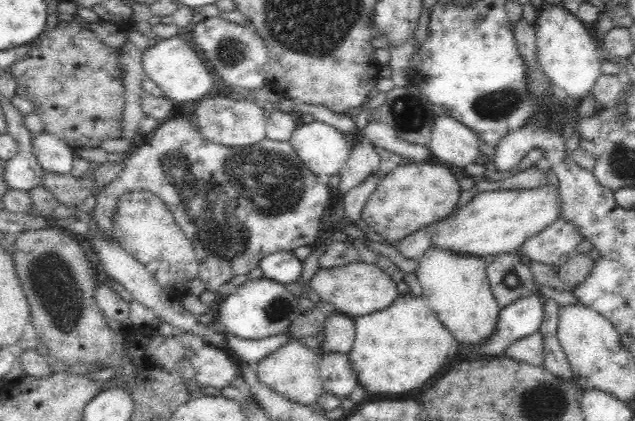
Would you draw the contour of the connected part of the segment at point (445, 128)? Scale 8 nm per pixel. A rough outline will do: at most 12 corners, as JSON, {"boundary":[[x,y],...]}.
{"boundary":[[441,112],[429,149],[466,168],[481,154],[477,134]]}

